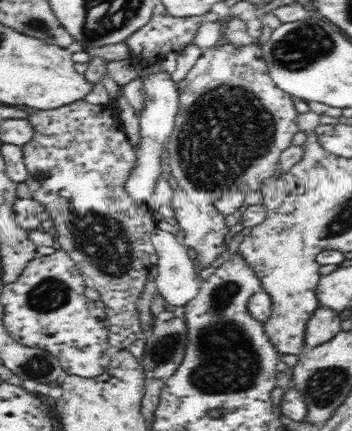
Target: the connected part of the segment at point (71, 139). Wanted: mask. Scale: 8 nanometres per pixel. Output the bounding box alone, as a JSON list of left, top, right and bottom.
[21,99,158,352]

